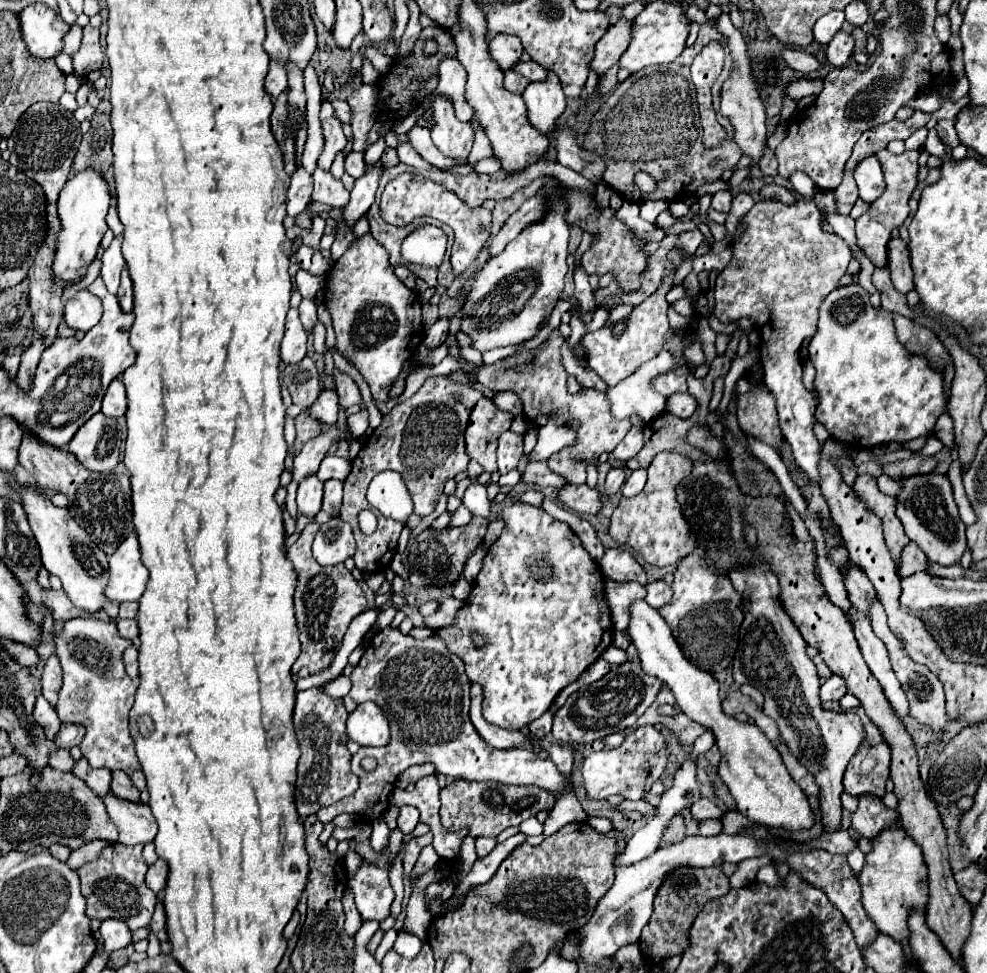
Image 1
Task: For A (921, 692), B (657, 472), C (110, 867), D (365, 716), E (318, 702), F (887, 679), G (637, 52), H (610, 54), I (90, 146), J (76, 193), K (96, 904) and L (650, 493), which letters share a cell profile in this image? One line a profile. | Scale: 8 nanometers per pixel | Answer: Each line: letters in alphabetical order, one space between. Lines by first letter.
A
B L
C K
D
E
F
G
H
I
J

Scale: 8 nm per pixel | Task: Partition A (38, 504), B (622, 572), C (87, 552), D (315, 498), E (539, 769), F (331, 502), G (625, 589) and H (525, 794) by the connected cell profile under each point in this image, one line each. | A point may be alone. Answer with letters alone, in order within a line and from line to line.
A C
B
D
E
F
G
H

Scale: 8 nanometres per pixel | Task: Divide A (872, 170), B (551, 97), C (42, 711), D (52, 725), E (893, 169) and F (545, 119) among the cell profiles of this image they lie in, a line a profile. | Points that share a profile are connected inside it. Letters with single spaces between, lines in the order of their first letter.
A
B F
C D
E

